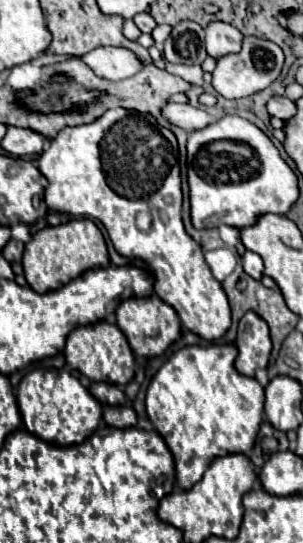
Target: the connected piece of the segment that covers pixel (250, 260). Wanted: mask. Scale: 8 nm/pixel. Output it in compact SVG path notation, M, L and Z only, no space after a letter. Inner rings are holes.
M245 252L243 254L243 270L255 278L255 280L261 280L263 278L263 260L255 254L255 252Z

